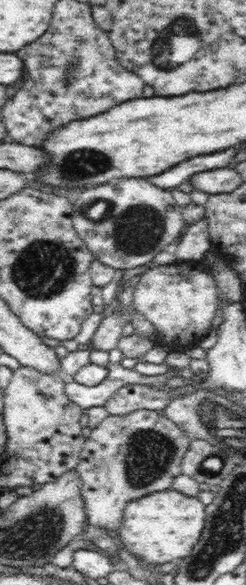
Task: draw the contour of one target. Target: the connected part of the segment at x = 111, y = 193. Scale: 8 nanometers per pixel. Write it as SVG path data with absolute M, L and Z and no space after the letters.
M120 178L90 187L72 203L76 232L95 259L115 270L146 265L159 251L171 249L184 226L182 208L176 205L168 189L152 185L145 178Z

